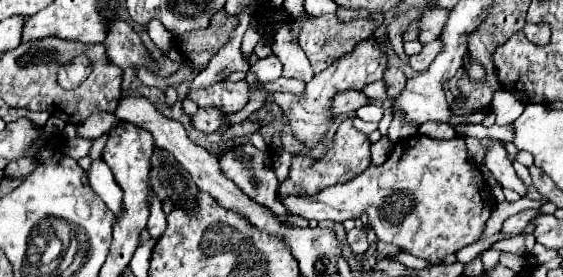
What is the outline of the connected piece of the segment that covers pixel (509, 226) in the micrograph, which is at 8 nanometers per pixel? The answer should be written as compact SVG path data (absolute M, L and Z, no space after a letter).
M531 208L531 210L519 212L519 214L511 216L511 218L507 218L507 220L503 222L503 228L501 228L501 234L503 234L503 238L511 238L511 236L517 236L517 234L521 234L521 232L527 228L527 224L531 222L531 218L533 218L535 214L539 214L539 212L541 212L541 210L537 210L537 208Z

